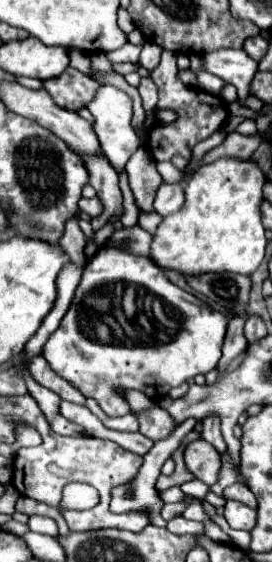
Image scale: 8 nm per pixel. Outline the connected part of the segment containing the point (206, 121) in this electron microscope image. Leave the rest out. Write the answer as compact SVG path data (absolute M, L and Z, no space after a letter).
M163 51L161 55L161 63L157 65L157 69L151 71L151 77L155 81L155 85L159 87L159 109L171 109L177 113L177 121L173 123L155 123L149 131L147 131L147 147L153 155L155 161L171 161L171 157L181 155L185 159L191 157L191 149L195 147L195 143L211 137L215 131L219 131L223 127L223 121L227 119L227 105L223 105L221 97L215 97L207 91L199 91L199 89L191 89L187 85L183 85L177 77L177 63L175 63L175 53L171 51Z

